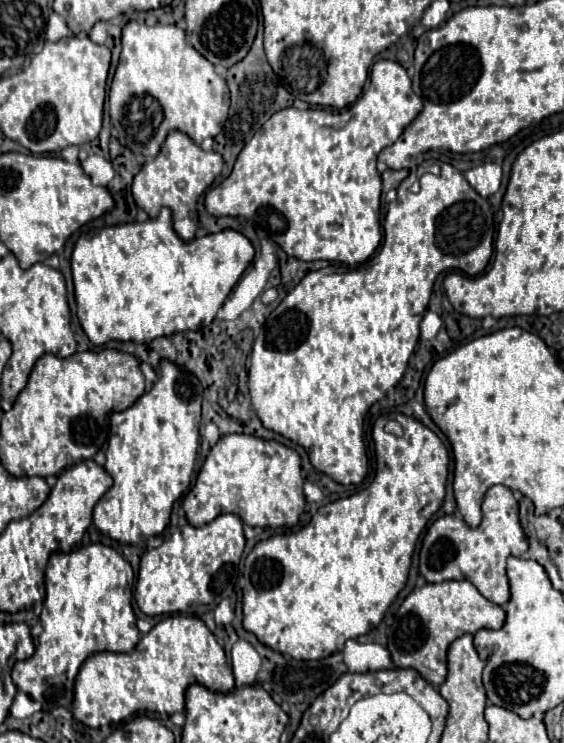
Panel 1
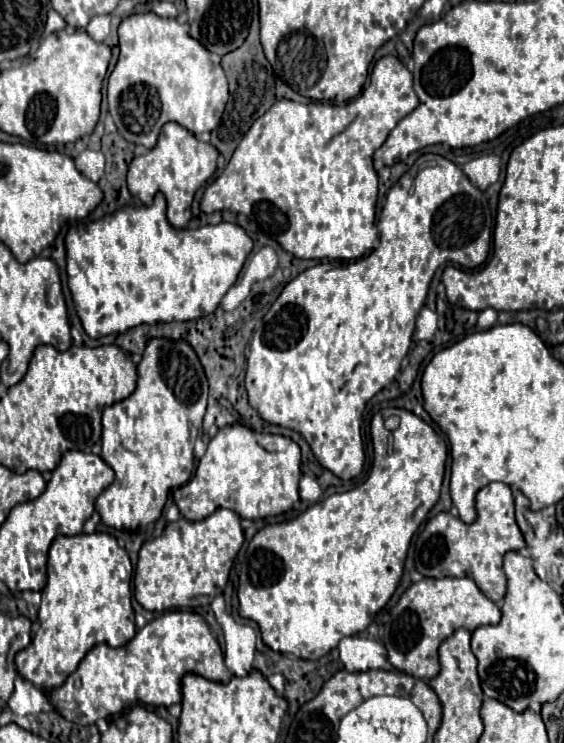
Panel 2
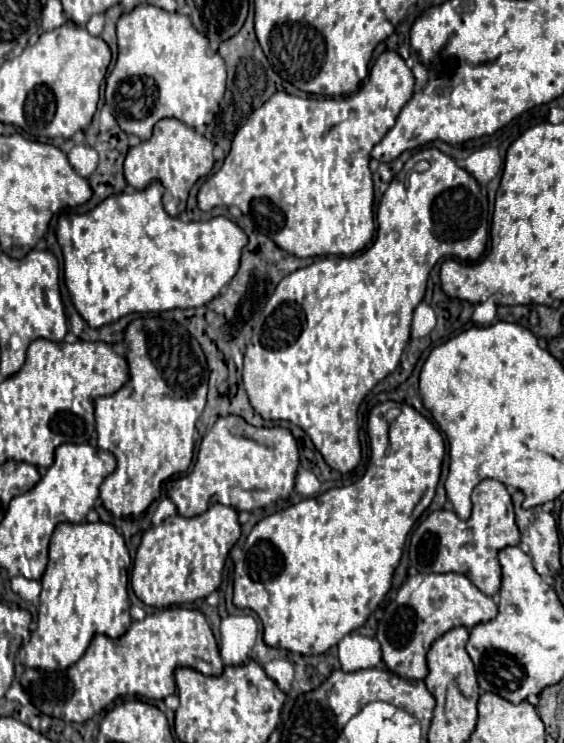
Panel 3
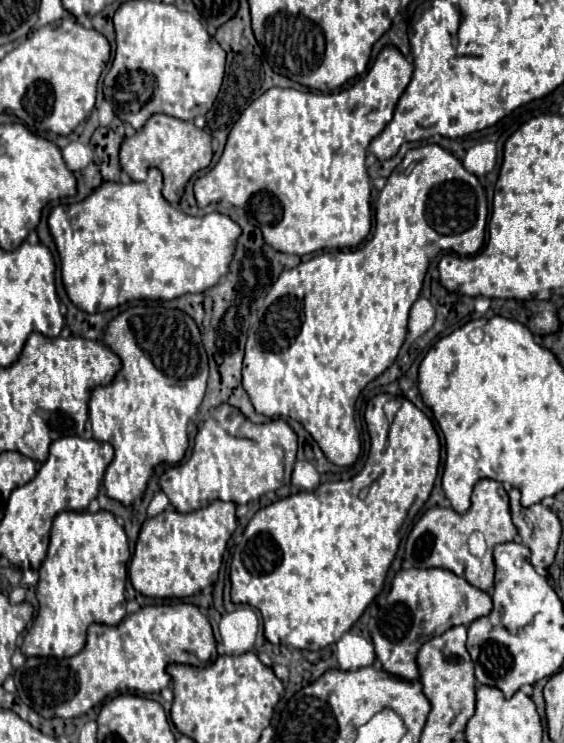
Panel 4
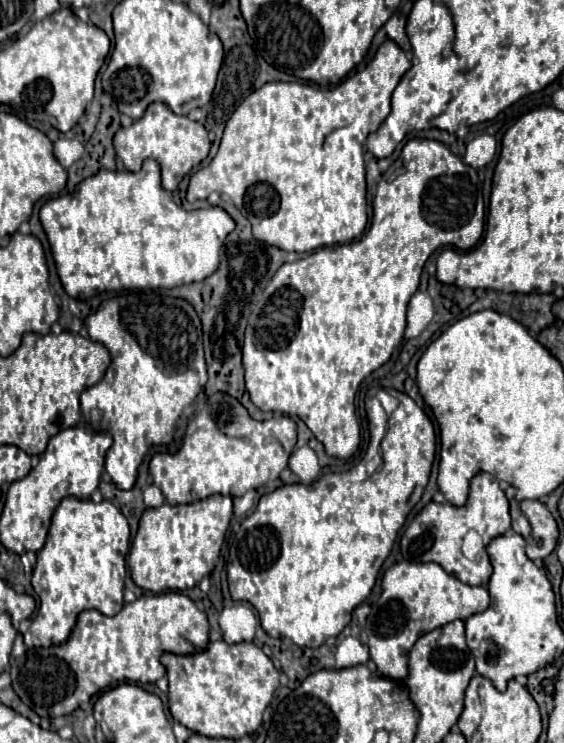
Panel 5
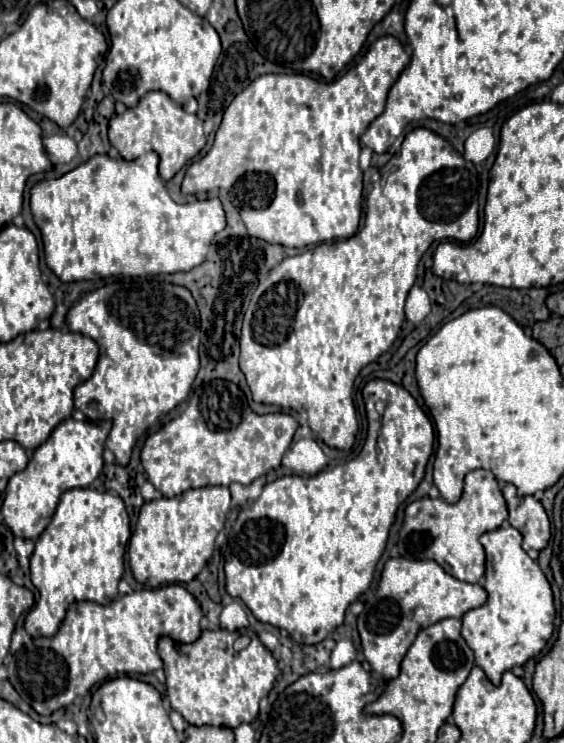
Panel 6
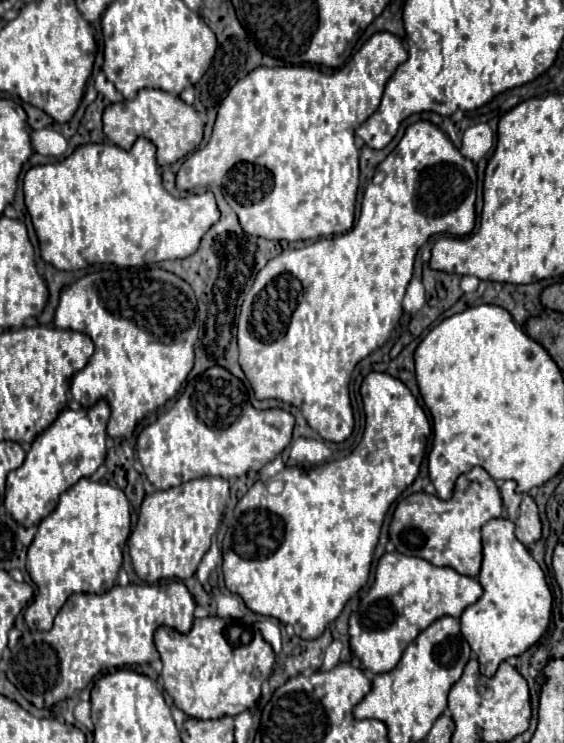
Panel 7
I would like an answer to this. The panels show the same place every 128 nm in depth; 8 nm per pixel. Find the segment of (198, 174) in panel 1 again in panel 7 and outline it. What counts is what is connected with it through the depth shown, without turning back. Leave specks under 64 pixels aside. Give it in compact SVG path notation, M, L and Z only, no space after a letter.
M154 88L140 90L134 100L120 100L116 104L110 104L104 110L102 120L104 120L106 138L124 150L132 148L132 144L140 136L152 140L154 146L158 148L158 164L162 168L174 164L176 160L192 152L200 144L202 128L204 128L204 122L200 120L194 106L186 104L180 96Z

